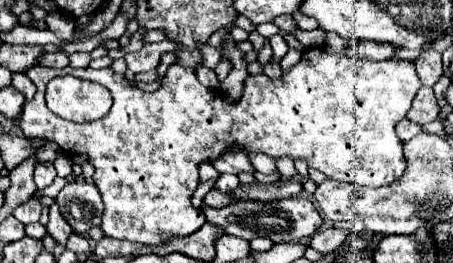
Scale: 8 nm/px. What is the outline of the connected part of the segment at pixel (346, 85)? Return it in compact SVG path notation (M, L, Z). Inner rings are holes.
M317 46L317 48L307 48L303 54L311 54L311 60L309 58L301 58L291 70L283 72L279 78L269 78L267 74L249 74L243 82L243 94L237 102L229 102L221 90L209 90L205 88L197 78L195 78L195 72L189 70L189 68L181 68L177 64L173 64L167 74L165 74L165 80L163 80L163 86L157 90L157 92L143 92L141 88L137 86L131 86L129 80L123 76L123 74L117 74L113 72L113 68L101 68L101 70L93 70L93 68L81 68L81 70L75 70L75 68L47 68L47 66L31 66L25 74L33 80L33 84L37 86L37 94L31 102L27 102L23 106L23 116L21 116L21 132L27 136L27 138L45 138L45 140L51 140L55 144L59 144L67 154L73 154L73 156L81 156L85 154L87 156L87 162L95 168L95 174L93 174L93 180L95 180L95 186L99 188L101 192L101 198L103 198L103 204L105 204L105 212L101 216L101 230L111 236L111 238L125 238L125 240L131 240L131 242L139 242L139 244L151 244L151 246L157 246L161 242L161 236L163 234L175 234L175 236L187 236L187 234L193 234L195 230L199 230L205 220L199 222L199 216L201 212L197 212L193 206L191 206L191 194L195 192L197 188L197 176L199 176L199 166L203 162L215 162L219 160L225 152L229 150L239 150L239 152L245 152L245 154L257 154L257 152L263 152L271 158L291 158L291 160L305 160L309 168L315 168L319 172L323 172L327 178L331 180L339 180L339 182L357 182L361 186L387 186L391 182L395 182L403 170L405 170L405 156L403 156L403 144L401 140L397 138L395 134L395 124L405 118L405 114L409 112L411 108L411 102L417 94L417 90L421 88L421 80L417 76L417 70L415 70L415 62L411 60L365 60L365 58L349 58L349 56L341 56L341 54L335 54L329 50L329 46ZM63 74L71 74L71 76L79 76L83 80L91 80L91 82L97 82L97 84L103 84L105 88L109 88L111 96L113 96L113 108L109 110L109 114L101 120L95 120L95 122L87 122L87 124L75 124L75 122L67 122L55 114L51 114L45 106L45 100L43 100L43 94L45 94L45 86L51 78L57 76L63 76Z

